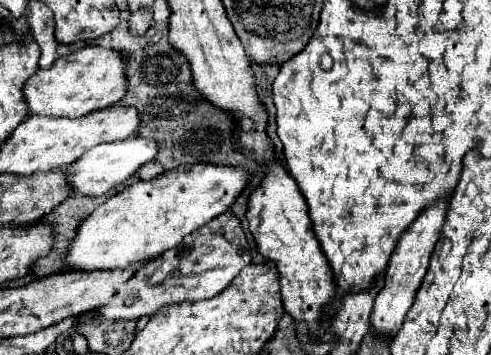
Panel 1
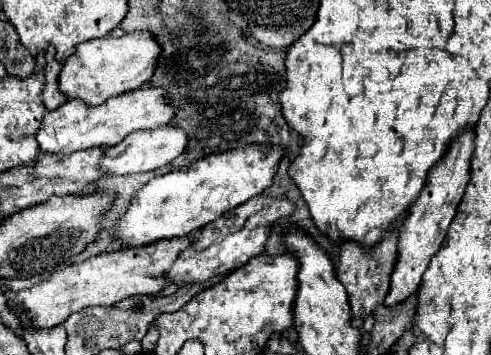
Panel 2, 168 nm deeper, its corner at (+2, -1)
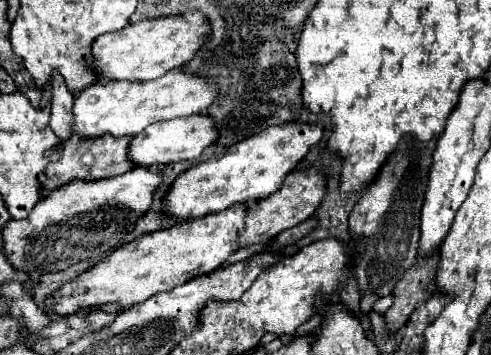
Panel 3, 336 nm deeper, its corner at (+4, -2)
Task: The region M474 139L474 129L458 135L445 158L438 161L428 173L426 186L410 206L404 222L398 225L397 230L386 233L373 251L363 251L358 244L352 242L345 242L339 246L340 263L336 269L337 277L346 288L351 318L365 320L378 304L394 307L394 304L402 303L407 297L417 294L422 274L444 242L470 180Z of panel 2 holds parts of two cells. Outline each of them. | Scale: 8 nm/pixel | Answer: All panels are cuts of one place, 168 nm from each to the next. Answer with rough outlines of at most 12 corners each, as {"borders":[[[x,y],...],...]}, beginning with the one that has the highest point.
{"borders":[[[475,130],[428,173],[398,225],[384,305],[420,288],[470,180]],[[398,229],[369,252],[339,246],[337,277],[351,318],[383,305],[396,263]]]}

